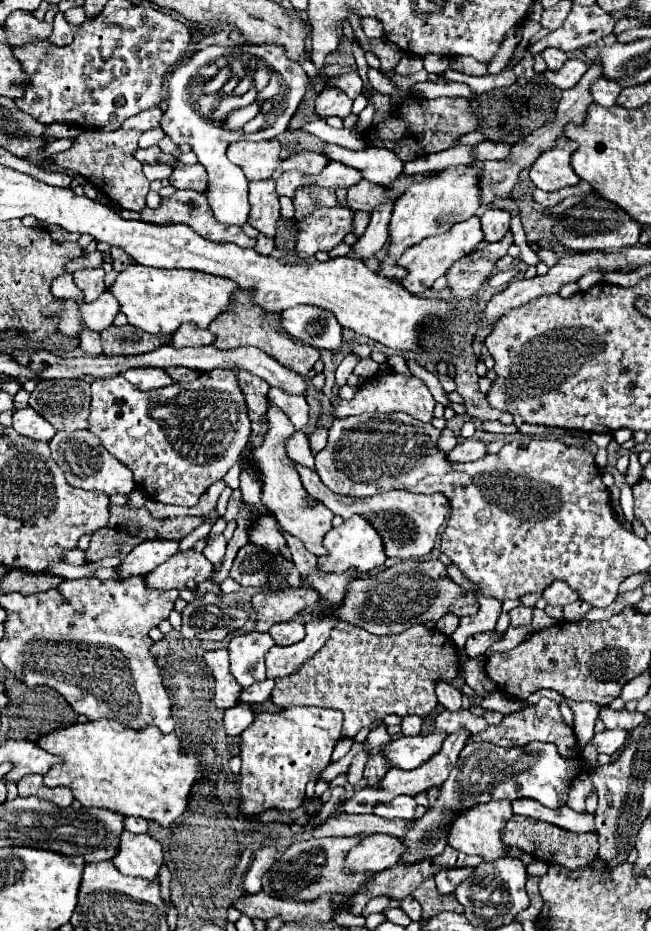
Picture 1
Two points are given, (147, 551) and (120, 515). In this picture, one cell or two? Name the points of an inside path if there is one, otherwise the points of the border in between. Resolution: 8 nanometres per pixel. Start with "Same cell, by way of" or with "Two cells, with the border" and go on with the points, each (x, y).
Two cells, with the border (122, 560), (126, 558), (126, 556), (130, 554), (130, 552), (136, 546), (138, 546), (138, 544), (141, 544), (142, 542), (154, 540), (179, 541)

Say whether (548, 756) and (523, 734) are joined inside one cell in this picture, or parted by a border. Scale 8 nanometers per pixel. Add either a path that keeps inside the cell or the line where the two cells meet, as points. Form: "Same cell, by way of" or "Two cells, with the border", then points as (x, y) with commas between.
Two cells, with the border (498, 746), (513, 748), (527, 746), (530, 742), (552, 743), (557, 746), (558, 754), (561, 754), (561, 757), (571, 764), (571, 768)

